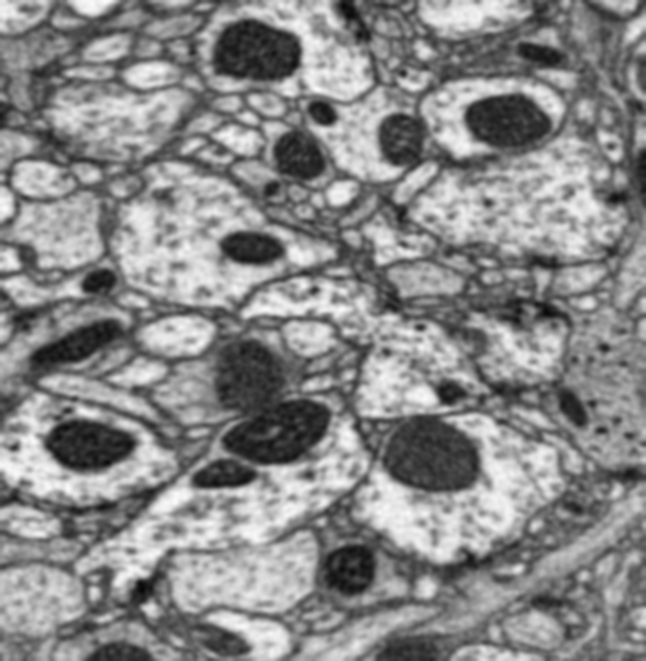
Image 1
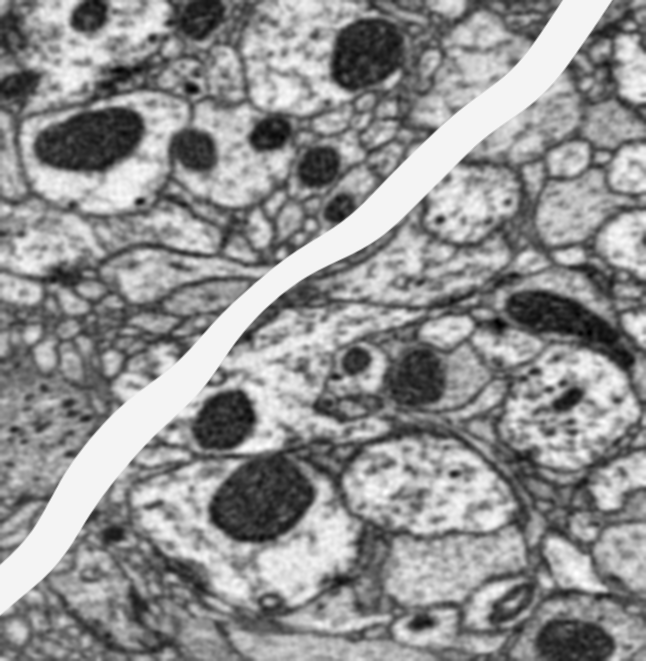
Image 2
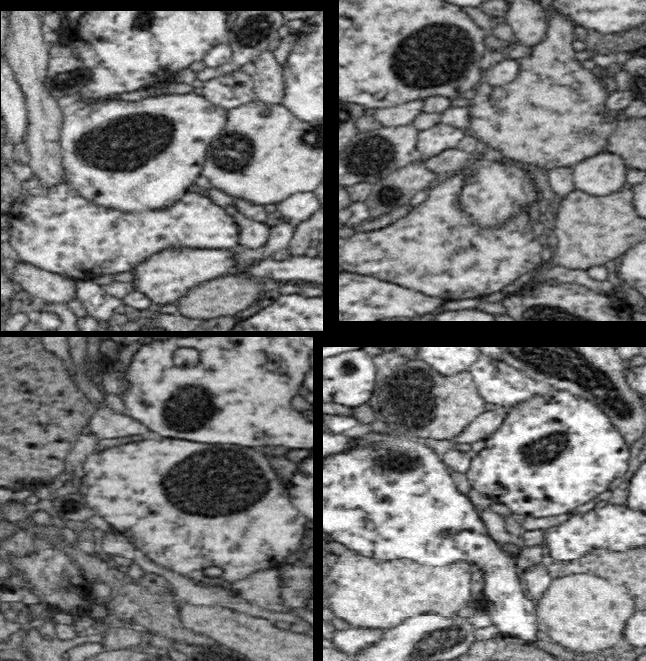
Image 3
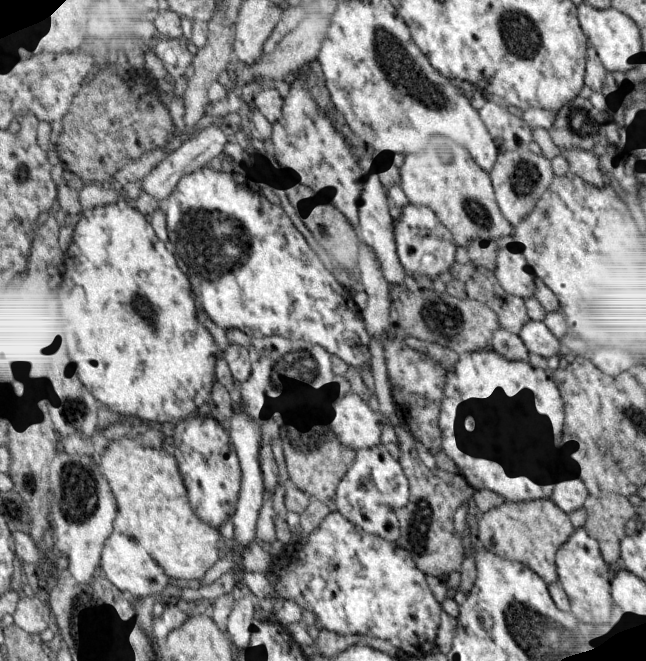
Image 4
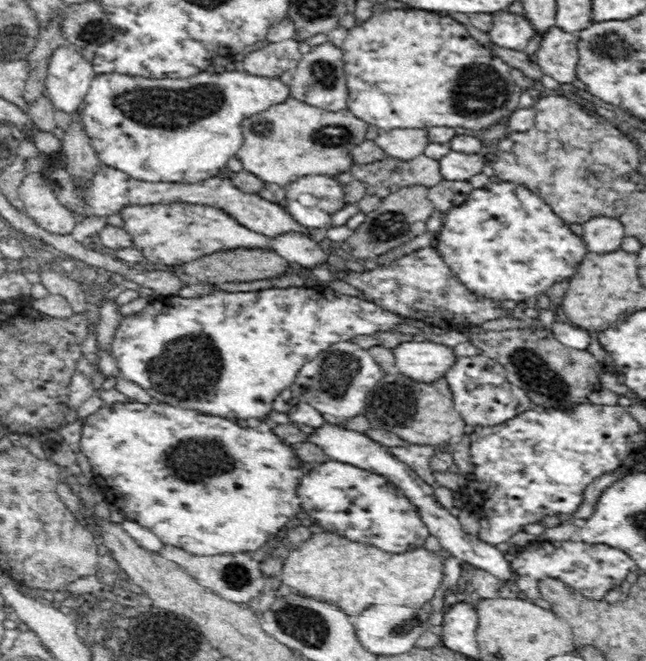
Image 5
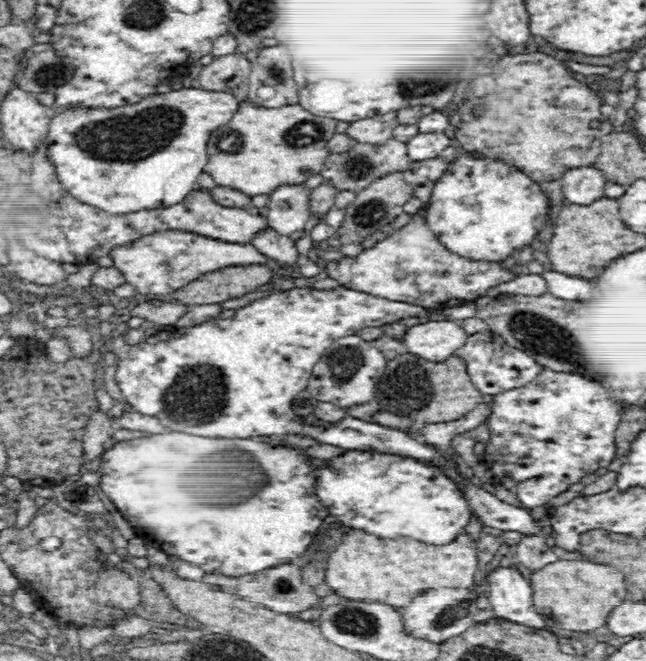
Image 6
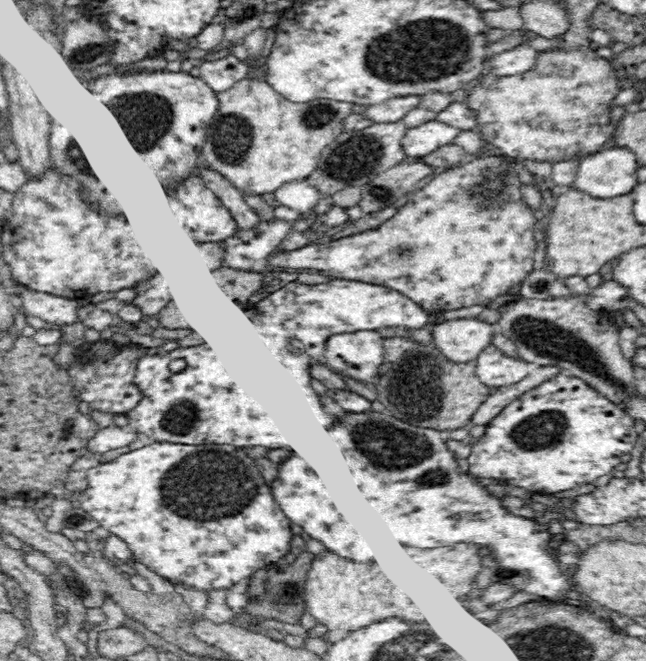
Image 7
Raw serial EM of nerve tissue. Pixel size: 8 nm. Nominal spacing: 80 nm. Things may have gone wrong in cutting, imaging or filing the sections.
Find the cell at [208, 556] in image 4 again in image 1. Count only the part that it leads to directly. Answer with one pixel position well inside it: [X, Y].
[277, 578]

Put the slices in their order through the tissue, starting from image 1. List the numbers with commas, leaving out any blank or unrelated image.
1, 7, 3, 2, 6, 5, 4

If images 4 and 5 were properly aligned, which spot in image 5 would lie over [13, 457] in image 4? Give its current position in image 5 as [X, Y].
[235, 654]

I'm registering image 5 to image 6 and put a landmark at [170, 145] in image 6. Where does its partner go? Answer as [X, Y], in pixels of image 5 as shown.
[207, 120]

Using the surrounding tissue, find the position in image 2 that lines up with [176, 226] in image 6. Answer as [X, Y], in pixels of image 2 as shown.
[150, 239]

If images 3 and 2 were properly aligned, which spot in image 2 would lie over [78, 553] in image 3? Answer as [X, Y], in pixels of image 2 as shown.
[128, 579]

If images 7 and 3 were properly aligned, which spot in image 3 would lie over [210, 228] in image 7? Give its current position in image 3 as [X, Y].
[203, 235]

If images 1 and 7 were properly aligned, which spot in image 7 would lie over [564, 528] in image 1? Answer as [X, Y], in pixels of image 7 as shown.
[86, 541]

